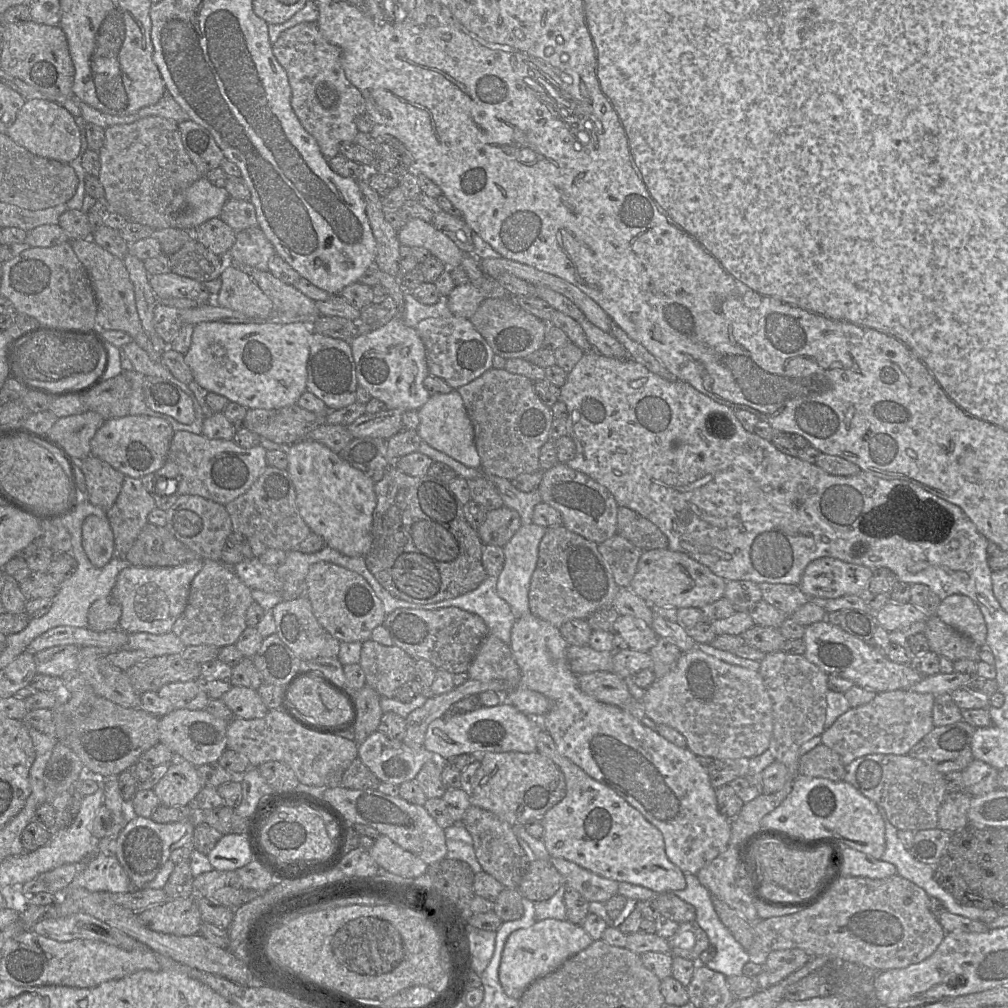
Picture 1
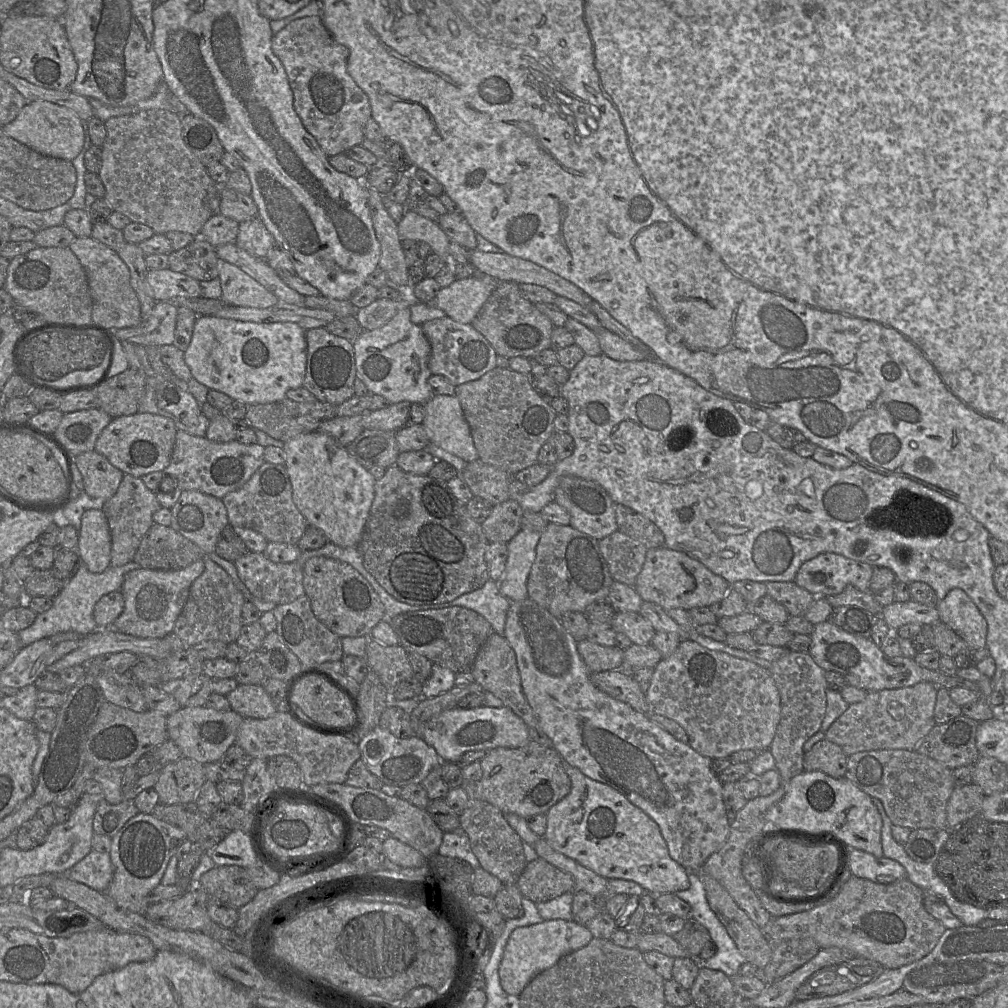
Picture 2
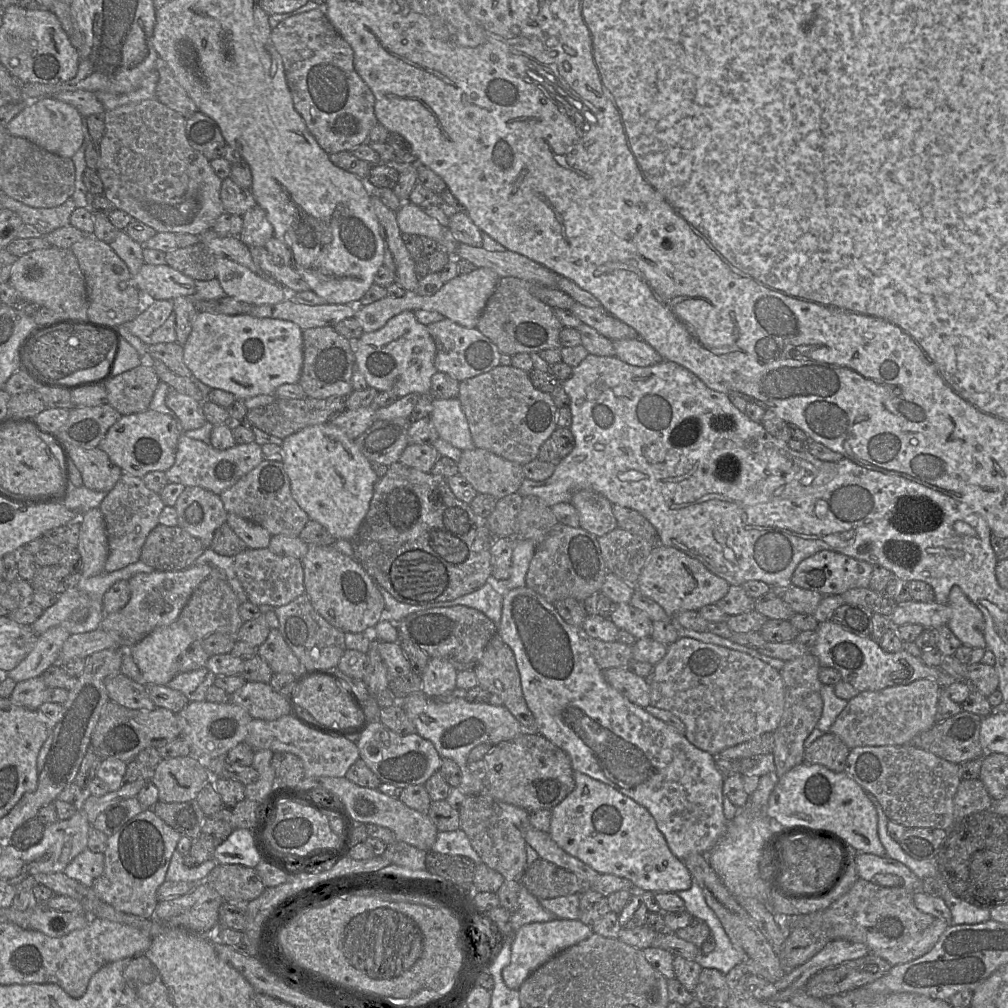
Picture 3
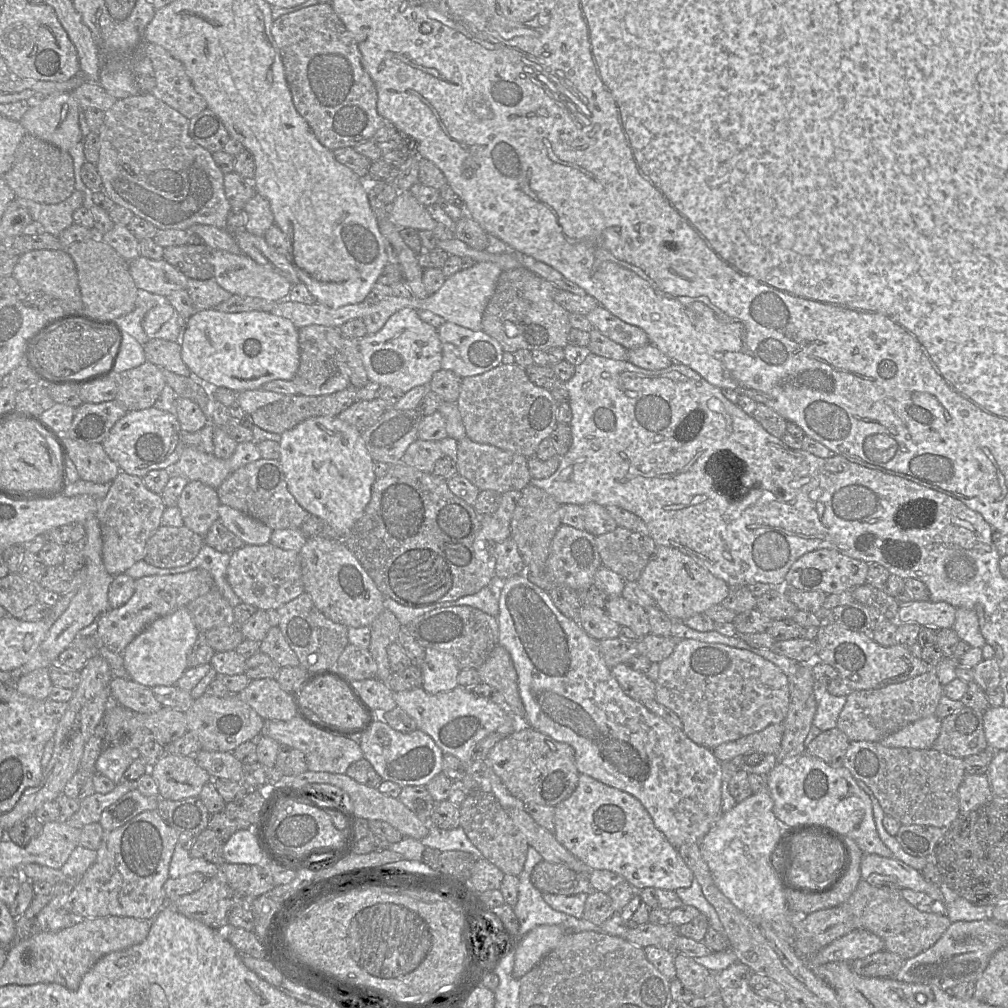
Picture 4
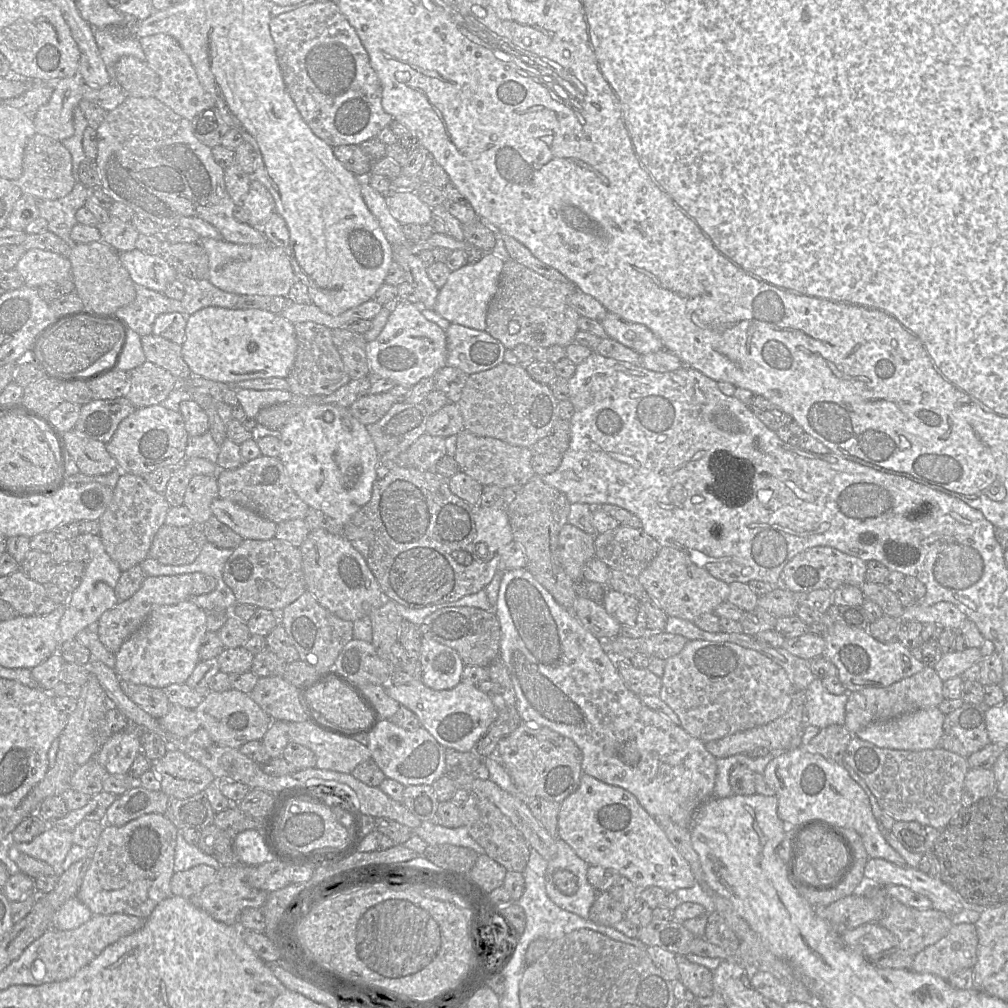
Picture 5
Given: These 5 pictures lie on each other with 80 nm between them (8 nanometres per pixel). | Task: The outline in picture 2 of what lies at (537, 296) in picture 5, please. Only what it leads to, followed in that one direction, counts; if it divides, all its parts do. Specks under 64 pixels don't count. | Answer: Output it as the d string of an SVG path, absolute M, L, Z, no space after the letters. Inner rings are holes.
M499 282L472 325L491 343L498 355L509 359L518 356L534 359L538 353L550 348L555 327L550 318L521 295L519 284L515 282Z

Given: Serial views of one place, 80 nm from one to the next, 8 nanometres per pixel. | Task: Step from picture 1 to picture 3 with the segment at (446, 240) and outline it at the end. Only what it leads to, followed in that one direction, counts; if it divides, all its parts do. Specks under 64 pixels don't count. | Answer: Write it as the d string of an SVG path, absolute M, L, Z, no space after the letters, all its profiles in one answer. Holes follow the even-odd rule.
M403 201L396 211L396 219L402 233L427 236L439 242L445 227L427 215L423 209L409 201Z

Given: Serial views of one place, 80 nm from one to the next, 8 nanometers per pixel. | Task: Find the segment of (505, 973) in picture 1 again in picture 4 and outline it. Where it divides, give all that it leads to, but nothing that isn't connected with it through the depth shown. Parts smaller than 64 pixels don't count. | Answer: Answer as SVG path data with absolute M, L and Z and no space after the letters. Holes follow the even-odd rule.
M540 925L530 930L520 940L516 948L514 966L512 970L513 977L516 979L520 979L522 976L528 973L531 969L533 969L550 951L552 951L557 946L560 939L564 936L566 932L575 932L575 931L565 931L565 929L559 925Z

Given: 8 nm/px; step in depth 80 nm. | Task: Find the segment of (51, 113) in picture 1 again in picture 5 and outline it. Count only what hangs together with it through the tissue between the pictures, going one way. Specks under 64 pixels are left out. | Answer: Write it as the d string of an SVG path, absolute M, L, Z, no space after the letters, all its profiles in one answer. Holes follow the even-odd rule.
M79 75L54 83L50 99L42 105L32 120L37 134L63 141L74 134L73 111L83 99L83 80Z

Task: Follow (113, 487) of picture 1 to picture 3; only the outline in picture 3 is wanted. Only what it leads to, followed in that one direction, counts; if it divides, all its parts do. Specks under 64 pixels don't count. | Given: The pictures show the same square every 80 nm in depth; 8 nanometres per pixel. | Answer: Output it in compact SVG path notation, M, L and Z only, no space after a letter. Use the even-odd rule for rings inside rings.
M67 444L75 466L81 473L83 485L94 491L109 492L122 475L122 470L115 465L100 448L82 448Z

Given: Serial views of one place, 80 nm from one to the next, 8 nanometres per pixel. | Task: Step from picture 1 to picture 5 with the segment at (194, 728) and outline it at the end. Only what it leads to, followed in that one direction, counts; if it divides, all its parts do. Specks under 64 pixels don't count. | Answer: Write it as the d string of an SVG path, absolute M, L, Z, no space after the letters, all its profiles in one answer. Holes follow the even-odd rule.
M235 689L224 692L206 691L203 701L194 712L215 745L237 749L249 741L261 741L273 721L249 694Z

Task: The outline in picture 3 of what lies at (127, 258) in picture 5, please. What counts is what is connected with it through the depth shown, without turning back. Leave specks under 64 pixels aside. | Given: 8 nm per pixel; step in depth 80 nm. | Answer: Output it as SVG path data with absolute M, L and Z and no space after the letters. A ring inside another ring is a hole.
M144 263L135 283L143 294L143 306L148 301L173 300L180 296L194 298L195 281L167 264Z

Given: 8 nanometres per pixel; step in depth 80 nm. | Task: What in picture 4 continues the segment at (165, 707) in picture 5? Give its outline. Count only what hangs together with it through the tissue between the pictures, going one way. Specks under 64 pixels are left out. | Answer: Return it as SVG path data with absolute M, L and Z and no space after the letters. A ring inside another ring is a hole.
M113 677L110 682L111 703L118 703L139 713L154 713L163 706L152 689L132 679Z

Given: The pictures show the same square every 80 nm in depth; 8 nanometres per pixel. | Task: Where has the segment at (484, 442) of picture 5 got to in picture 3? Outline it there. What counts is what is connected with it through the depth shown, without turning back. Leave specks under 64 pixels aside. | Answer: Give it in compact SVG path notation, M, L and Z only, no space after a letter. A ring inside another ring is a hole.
M483 448L464 450L458 465L458 474L464 477L479 494L489 494L501 499L516 493L525 479L523 466L509 461Z

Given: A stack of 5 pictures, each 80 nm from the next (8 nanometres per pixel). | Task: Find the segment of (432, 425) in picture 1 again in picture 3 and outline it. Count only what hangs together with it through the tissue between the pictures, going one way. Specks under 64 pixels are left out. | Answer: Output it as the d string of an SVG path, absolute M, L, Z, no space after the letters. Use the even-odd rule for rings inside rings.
M458 398L434 399L430 418L442 440L462 451L476 448Z

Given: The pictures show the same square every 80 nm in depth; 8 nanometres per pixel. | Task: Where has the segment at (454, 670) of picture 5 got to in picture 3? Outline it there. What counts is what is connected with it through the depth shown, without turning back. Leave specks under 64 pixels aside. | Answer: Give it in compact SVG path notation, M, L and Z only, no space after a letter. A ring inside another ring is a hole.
M430 657L421 674L421 692L430 698L451 697L456 690L457 673L450 662Z

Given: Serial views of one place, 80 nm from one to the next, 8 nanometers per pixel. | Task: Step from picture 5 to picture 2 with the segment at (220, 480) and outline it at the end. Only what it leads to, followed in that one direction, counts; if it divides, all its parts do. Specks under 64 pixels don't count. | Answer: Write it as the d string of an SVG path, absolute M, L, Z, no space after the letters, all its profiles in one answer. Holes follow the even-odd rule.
M263 463L243 486L227 493L222 498L222 502L228 513L229 525L255 530L268 542L297 544L308 526L306 519L293 501L292 484L283 464Z

